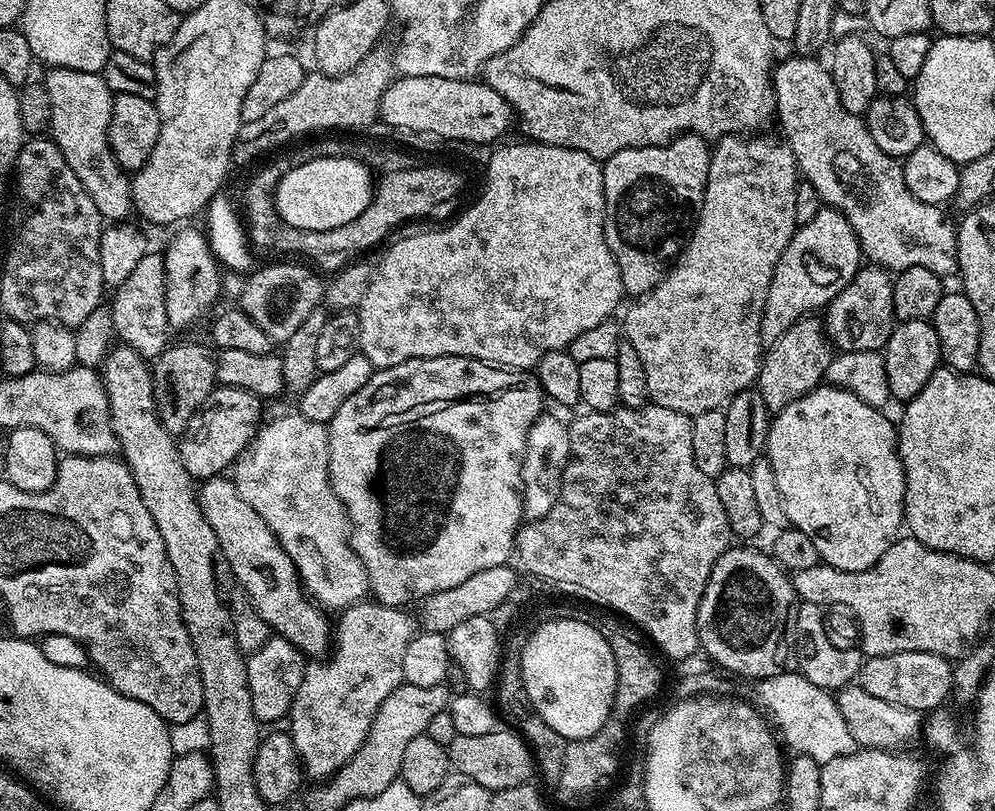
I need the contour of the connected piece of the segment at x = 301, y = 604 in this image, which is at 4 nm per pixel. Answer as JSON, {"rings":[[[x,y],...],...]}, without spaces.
{"rings":[[[221,474],[219,476],[212,477],[211,480],[203,481],[203,483],[201,483],[198,488],[198,499],[200,501],[200,509],[202,510],[202,514],[206,514],[206,522],[210,522],[210,530],[214,530],[214,538],[218,538],[218,546],[220,547],[220,556],[222,557],[223,563],[224,560],[226,563],[228,563],[229,570],[232,571],[234,575],[236,575],[236,580],[238,583],[240,583],[237,585],[239,585],[242,591],[244,591],[248,596],[248,600],[254,606],[254,610],[258,614],[262,614],[262,618],[266,618],[269,629],[271,629],[275,635],[286,638],[297,648],[299,652],[303,652],[305,657],[323,657],[325,653],[329,651],[330,645],[334,640],[333,621],[331,619],[328,621],[329,613],[325,611],[325,609],[321,608],[320,605],[317,604],[316,601],[313,600],[312,597],[304,591],[304,581],[301,580],[300,575],[298,574],[298,570],[294,566],[294,562],[290,562],[290,554],[286,554],[286,550],[278,542],[278,538],[270,530],[270,526],[266,526],[266,522],[261,518],[259,514],[256,513],[254,506],[248,505],[248,503],[246,503],[244,499],[241,498],[241,496],[238,494],[238,490],[236,489],[236,485],[232,483],[231,479],[229,479],[227,475]]]}

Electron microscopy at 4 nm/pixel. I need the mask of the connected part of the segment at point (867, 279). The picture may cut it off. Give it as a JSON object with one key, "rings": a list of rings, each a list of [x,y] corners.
{"rings":[[[861,266],[856,271],[856,277],[826,305],[822,323],[833,349],[841,352],[853,352],[854,350],[880,352],[883,349],[894,327],[893,279],[893,273],[889,272],[887,268]]]}

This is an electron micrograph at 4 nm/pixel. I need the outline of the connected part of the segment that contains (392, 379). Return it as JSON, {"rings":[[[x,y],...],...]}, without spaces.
{"rings":[[[439,356],[407,360],[398,366],[373,371],[370,382],[366,382],[358,394],[350,394],[350,398],[338,406],[338,414],[334,414],[334,418],[326,425],[330,450],[328,477],[332,483],[332,493],[340,499],[348,516],[350,543],[368,574],[368,585],[375,603],[404,608],[411,600],[419,602],[435,592],[450,590],[466,582],[466,578],[474,578],[474,574],[490,570],[490,566],[502,566],[513,559],[516,534],[520,530],[524,511],[520,479],[526,434],[543,413],[545,399],[531,371],[497,368],[495,364],[483,364],[480,360],[465,356]]]}

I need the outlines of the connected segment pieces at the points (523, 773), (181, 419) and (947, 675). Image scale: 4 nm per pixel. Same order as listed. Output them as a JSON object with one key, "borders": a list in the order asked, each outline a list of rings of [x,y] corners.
{"borders":[[[[497,730],[475,736],[456,735],[447,750],[448,763],[455,771],[462,773],[466,778],[474,778],[478,786],[487,788],[491,793],[527,784],[533,779],[531,776],[534,776],[532,750],[524,737],[515,730]]],[[[176,344],[164,349],[161,356],[156,357],[151,365],[152,385],[156,395],[156,413],[160,415],[160,421],[166,426],[166,430],[173,436],[183,436],[188,428],[188,423],[193,416],[204,407],[206,398],[211,394],[213,388],[217,387],[216,382],[216,361],[211,347],[203,348],[200,344]]],[[[906,650],[898,654],[882,654],[865,659],[860,668],[858,686],[874,698],[906,706],[921,714],[939,709],[944,699],[952,696],[953,661],[946,656],[922,650]]]]}

